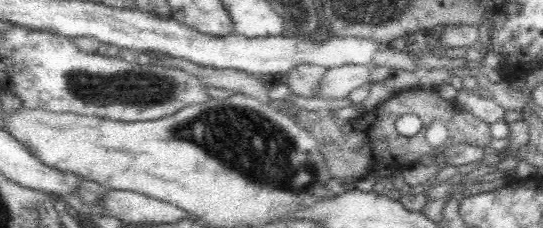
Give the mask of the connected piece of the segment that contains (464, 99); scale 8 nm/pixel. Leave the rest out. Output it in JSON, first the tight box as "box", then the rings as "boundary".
{"box":[454,89,507,124],"boundary":[[[466,89],[458,90],[454,102],[464,112],[468,112],[489,124],[503,120],[507,112],[507,109],[500,106],[495,99],[477,96]]]}

